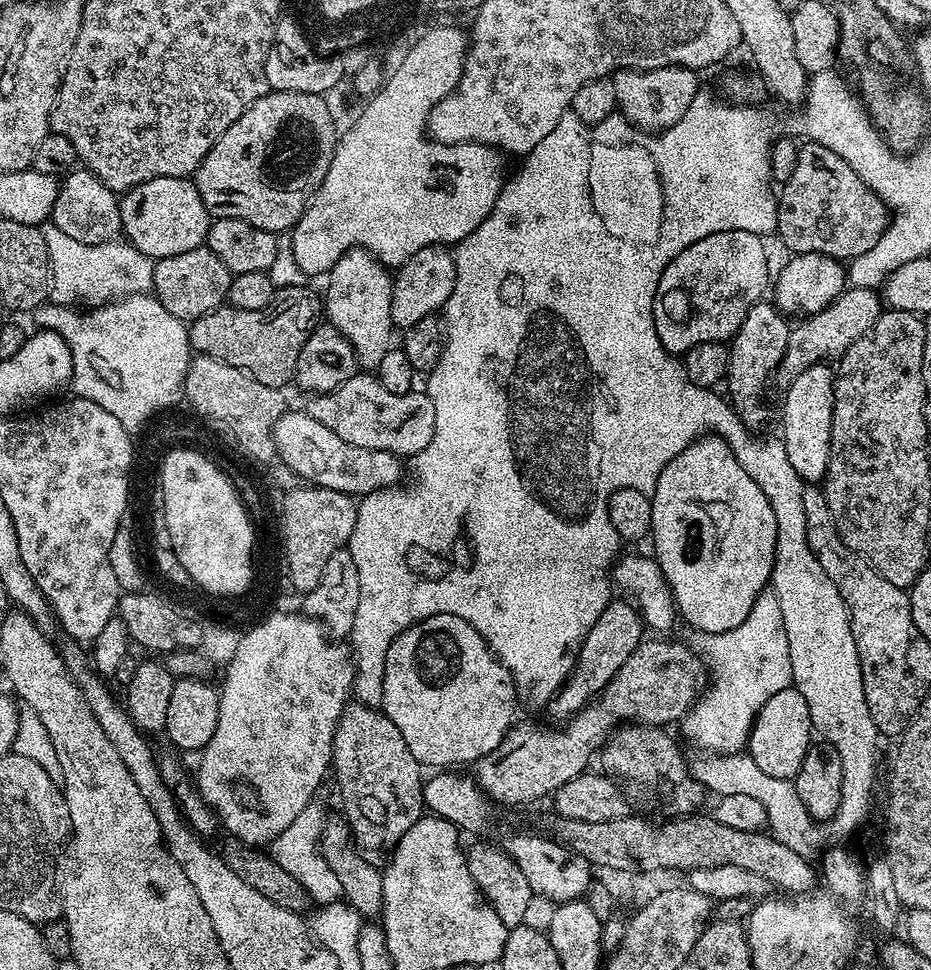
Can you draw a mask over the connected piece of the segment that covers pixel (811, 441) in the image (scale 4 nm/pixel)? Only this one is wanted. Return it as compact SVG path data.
M821 362L802 370L798 378L794 378L783 389L784 413L780 416L780 424L784 427L782 439L786 458L790 458L790 466L800 475L801 481L816 486L823 481L826 466L830 462L830 426L832 425L832 381L834 372L827 363Z

